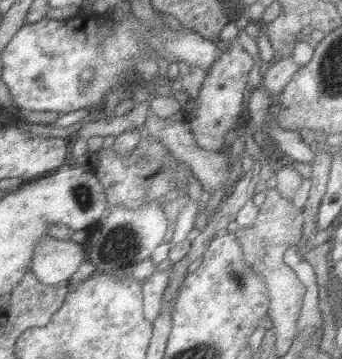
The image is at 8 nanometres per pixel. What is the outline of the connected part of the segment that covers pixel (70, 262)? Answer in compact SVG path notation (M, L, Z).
M46 237L38 243L32 271L44 285L60 285L68 281L84 261L88 261L88 253L84 251L82 243L74 239L60 241Z

